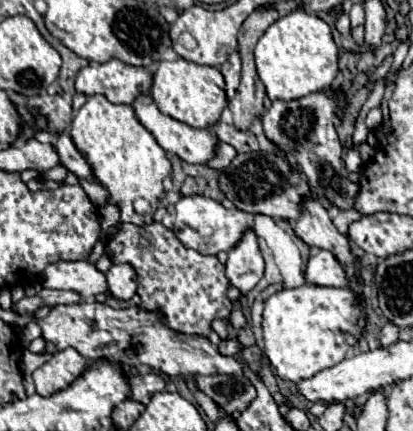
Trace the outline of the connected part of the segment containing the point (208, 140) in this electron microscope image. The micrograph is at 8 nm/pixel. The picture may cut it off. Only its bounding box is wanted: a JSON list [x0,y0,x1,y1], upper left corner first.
[133,94,219,164]

